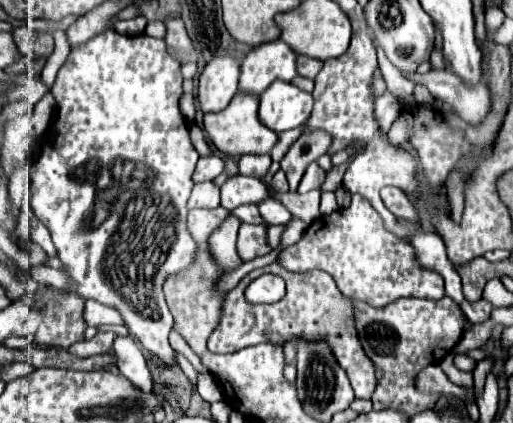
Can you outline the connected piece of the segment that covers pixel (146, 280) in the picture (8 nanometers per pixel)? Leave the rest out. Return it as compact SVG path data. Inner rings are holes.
M107 29L107 31L99 33L99 35L95 35L95 37L93 37L91 41L87 41L85 45L75 47L75 49L69 53L65 65L59 69L57 79L55 79L53 89L51 89L51 93L53 93L53 97L55 97L55 101L57 101L57 109L59 109L59 111L57 111L57 119L55 119L57 123L53 123L53 125L47 129L47 133L43 135L43 139L41 139L41 153L39 153L39 159L37 159L35 165L31 167L31 183L33 183L33 187L31 187L31 201L33 201L33 207L35 207L35 217L37 217L41 223L45 223L47 229L51 231L53 243L55 243L55 247L57 247L57 251L59 251L59 259L65 263L65 273L67 273L75 283L77 283L77 285L75 285L73 289L69 289L69 291L79 293L83 299L97 299L97 301L101 301L101 303L105 303L105 305L111 305L111 307L115 307L117 311L121 311L121 315L123 315L123 323L125 323L125 327L129 329L129 333L131 333L133 337L137 337L137 339L141 341L141 345L143 345L147 351L155 353L155 355L157 355L165 365L169 365L169 367L177 365L177 353L171 349L171 345L169 345L169 341L167 341L167 335L169 335L169 331L171 331L171 327L173 327L173 315L169 313L167 303L163 301L163 293L161 293L161 289L163 289L165 277L167 277L169 273L177 273L179 269L187 269L187 265L191 265L191 261L195 259L195 249L197 249L195 241L193 241L191 235L187 233L187 199L189 199L191 189L193 189L191 175L193 175L193 171L195 171L195 163L197 163L199 155L197 155L197 151L193 149L191 141L189 141L187 121L185 121L185 117L183 117L181 111L179 111L179 97L181 97L181 93L183 93L183 87L181 87L183 77L181 77L181 71L179 71L179 69L181 69L181 63L175 61L175 59L167 53L167 49L165 49L165 41L163 41L163 39L155 39L155 37L147 37L145 33L143 33L143 35L135 35L135 37L127 37L127 35L113 33L113 29Z

